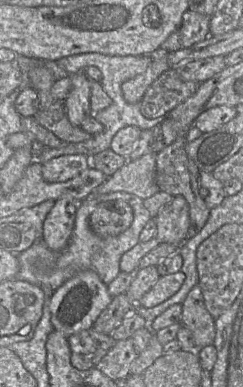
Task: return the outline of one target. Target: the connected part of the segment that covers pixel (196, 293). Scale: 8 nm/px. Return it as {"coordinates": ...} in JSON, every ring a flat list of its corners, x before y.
{"coordinates":[[194,286,182,305,181,325,193,333,196,352,213,345,215,339,215,319,208,312,201,288]]}

